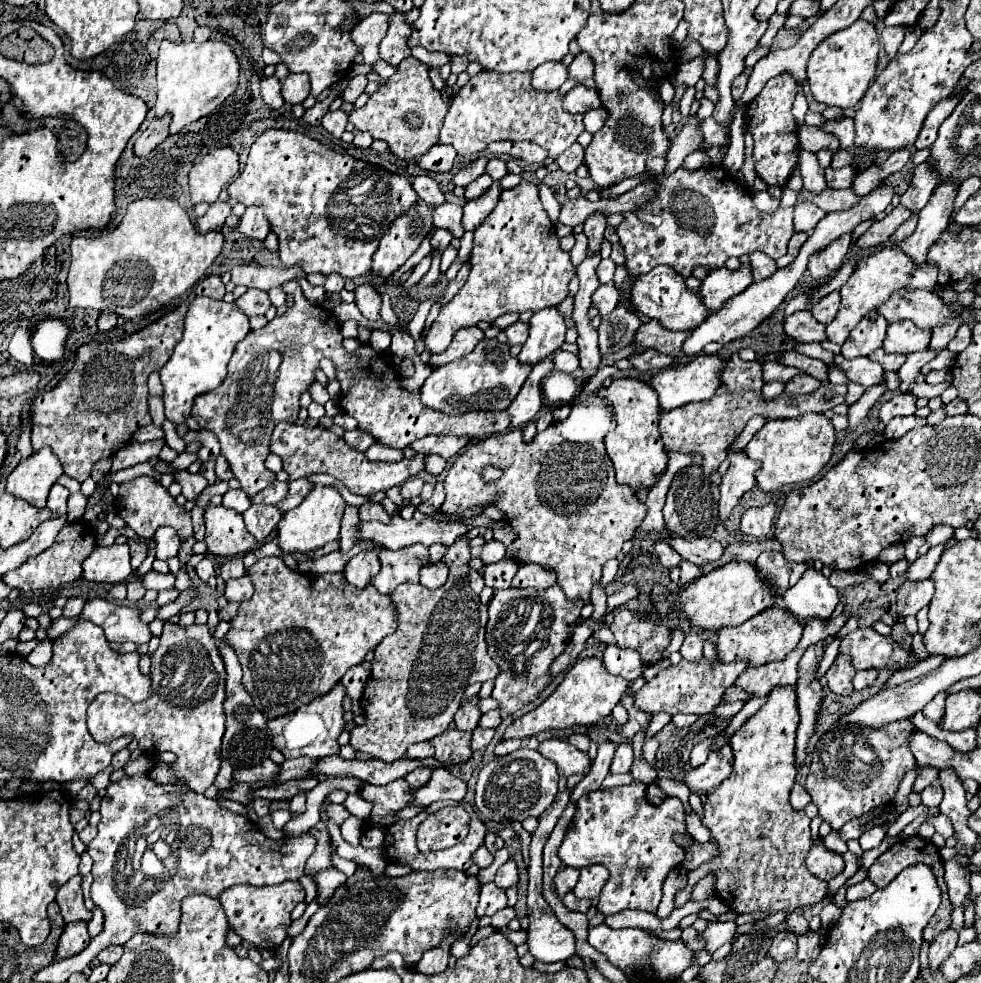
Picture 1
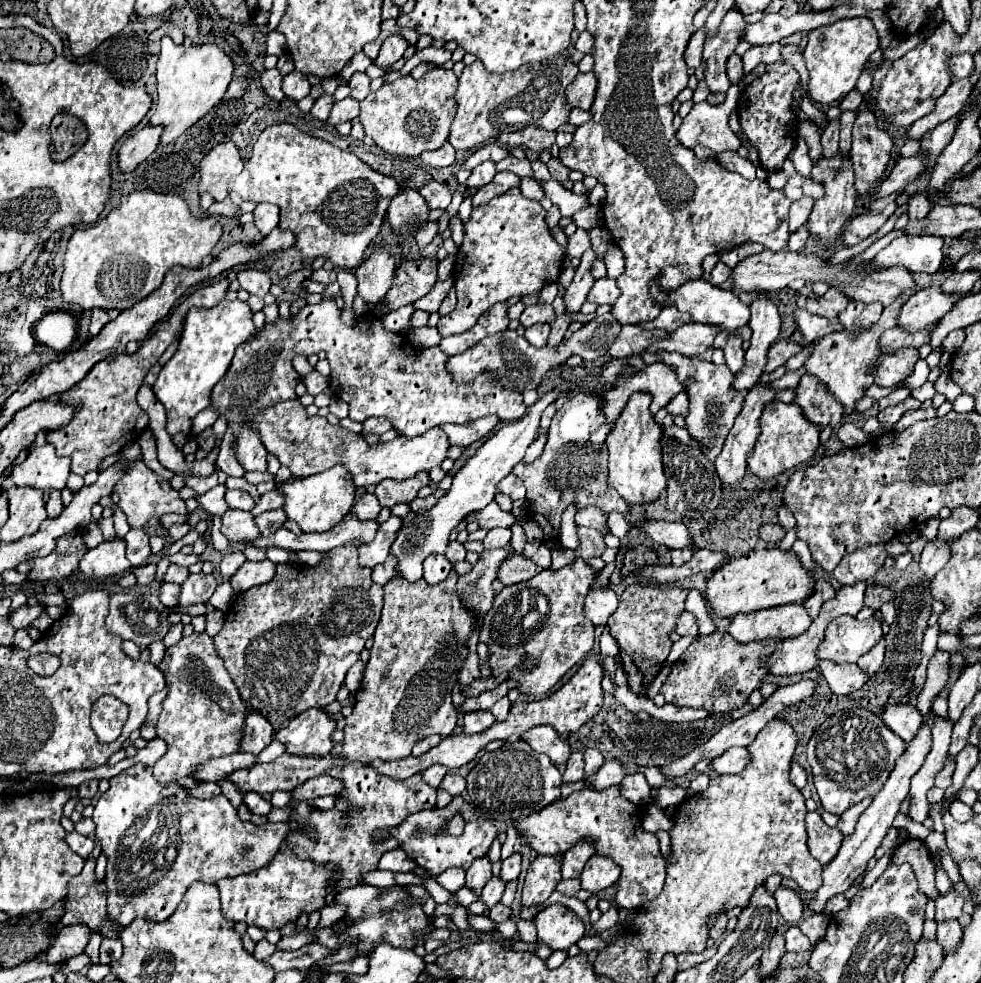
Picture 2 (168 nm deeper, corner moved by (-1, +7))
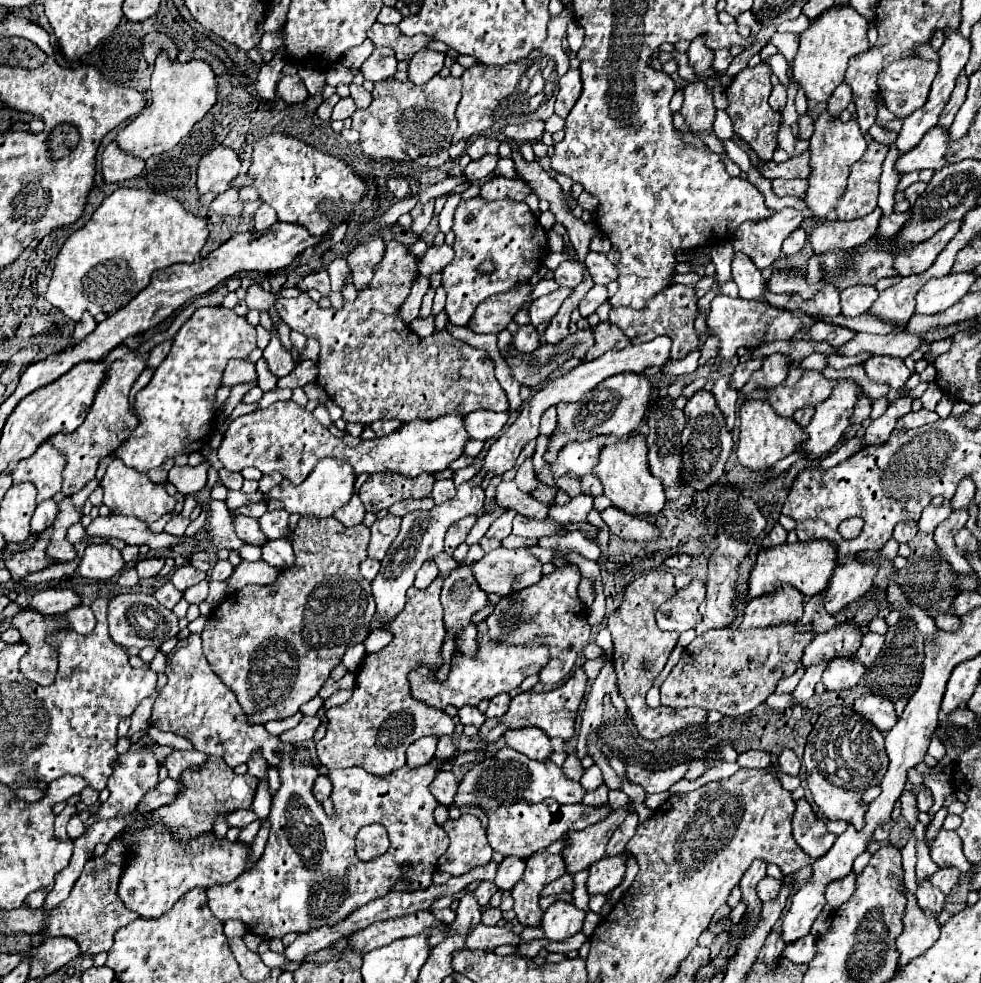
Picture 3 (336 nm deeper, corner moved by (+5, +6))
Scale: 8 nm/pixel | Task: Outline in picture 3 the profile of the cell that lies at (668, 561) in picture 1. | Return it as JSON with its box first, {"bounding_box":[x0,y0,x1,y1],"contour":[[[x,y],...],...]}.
{"bounding_box":[665,554,691,570],"contour":[[[677,554],[677,556],[669,556],[665,560],[665,566],[669,570],[683,570],[683,568],[689,566],[689,562],[691,562],[691,556],[689,554]]]}

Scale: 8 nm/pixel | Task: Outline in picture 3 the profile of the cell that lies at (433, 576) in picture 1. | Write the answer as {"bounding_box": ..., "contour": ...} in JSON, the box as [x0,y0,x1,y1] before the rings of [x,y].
{"bounding_box":[415,560,439,588],"contour":[[[427,560],[419,570],[417,570],[417,578],[415,578],[415,586],[417,588],[427,588],[431,582],[433,582],[433,578],[439,574],[439,570],[437,570],[437,564],[433,562],[433,560]]]}

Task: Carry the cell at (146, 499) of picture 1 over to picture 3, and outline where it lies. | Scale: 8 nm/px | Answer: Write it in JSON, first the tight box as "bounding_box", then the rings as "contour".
{"bounding_box":[101,458,175,524],"contour":[[[115,458],[115,460],[109,464],[109,468],[107,468],[107,472],[105,472],[103,480],[101,480],[101,488],[103,488],[103,492],[105,492],[103,502],[109,506],[111,514],[137,516],[137,518],[141,518],[141,520],[147,522],[147,524],[159,520],[163,514],[171,512],[173,506],[175,506],[175,498],[165,492],[163,484],[151,482],[147,474],[125,466],[119,458]]]}

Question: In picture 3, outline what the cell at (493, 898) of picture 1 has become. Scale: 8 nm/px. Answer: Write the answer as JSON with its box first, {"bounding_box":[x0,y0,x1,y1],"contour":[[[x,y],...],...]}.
{"bounding_box":[475,880,499,906],"contour":[[[485,880],[481,882],[477,888],[475,888],[475,900],[479,902],[479,906],[487,906],[487,902],[491,900],[491,896],[497,892],[499,888],[491,882],[491,880]]]}

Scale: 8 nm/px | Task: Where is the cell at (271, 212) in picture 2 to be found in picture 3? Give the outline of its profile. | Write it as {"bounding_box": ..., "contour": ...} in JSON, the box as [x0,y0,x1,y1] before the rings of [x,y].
{"bounding_box":[253,204,277,232],"contour":[[[261,204],[257,208],[255,216],[253,216],[253,222],[255,222],[255,230],[263,232],[263,230],[267,230],[269,226],[273,226],[277,222],[277,214],[269,204]]]}

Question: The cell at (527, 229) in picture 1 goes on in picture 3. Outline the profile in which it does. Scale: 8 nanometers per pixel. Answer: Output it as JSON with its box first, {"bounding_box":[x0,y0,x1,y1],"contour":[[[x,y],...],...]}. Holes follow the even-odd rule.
{"bounding_box":[441,196,549,326],"contour":[[[477,196],[471,200],[461,200],[455,210],[453,232],[455,258],[441,272],[441,286],[447,292],[447,316],[455,326],[467,326],[475,308],[489,296],[529,284],[531,276],[543,264],[543,254],[549,254],[547,234],[543,232],[531,208],[525,202],[511,198],[489,202]],[[485,260],[491,260],[495,264],[495,270],[491,274],[479,272],[479,264]]]}

